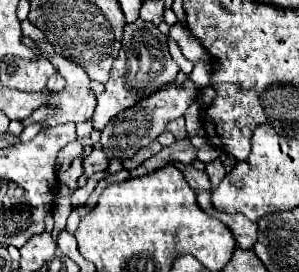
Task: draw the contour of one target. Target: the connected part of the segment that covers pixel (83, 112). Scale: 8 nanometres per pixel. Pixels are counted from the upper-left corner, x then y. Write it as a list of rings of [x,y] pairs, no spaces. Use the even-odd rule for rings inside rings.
[[[49,56],[54,67],[66,80],[63,92],[53,94],[53,98],[47,102],[45,110],[33,112],[31,118],[23,120],[23,124],[39,122],[43,128],[57,126],[65,122],[85,122],[93,116],[95,108],[95,94],[91,92],[89,76],[81,66],[69,60],[61,60],[61,56]]]

